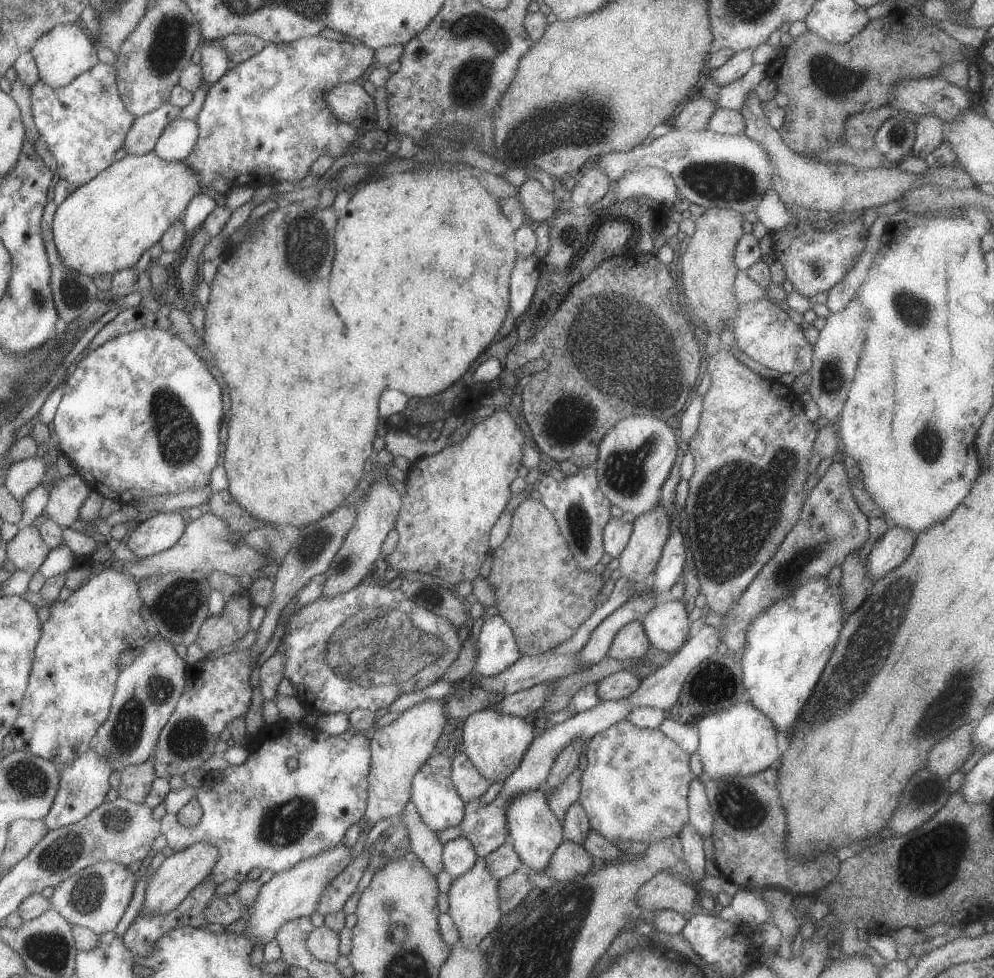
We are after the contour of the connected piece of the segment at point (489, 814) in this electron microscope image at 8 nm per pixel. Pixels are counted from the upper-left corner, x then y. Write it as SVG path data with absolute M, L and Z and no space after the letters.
M480 797L466 804L468 808L459 827L462 836L470 839L478 857L484 858L510 841L504 804L500 797L486 805L482 805Z

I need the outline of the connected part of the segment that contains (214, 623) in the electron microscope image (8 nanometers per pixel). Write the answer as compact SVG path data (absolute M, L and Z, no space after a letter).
M240 594L226 602L223 611L218 616L208 615L200 627L197 645L206 654L216 652L241 640L251 630L250 615L255 606L248 594Z

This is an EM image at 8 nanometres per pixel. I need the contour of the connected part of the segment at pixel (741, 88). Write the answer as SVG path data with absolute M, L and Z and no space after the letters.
M754 63L742 78L720 86L717 103L720 107L740 111L748 93L766 76L766 65Z

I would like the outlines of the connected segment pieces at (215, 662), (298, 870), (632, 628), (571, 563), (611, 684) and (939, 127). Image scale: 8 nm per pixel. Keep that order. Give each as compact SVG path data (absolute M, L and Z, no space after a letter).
M250 647L210 659L208 657L188 666L186 686L177 707L160 731L154 756L155 775L170 780L188 770L200 768L202 763L215 753L214 746L220 733L235 718L246 716L252 702L253 687L250 674L259 652Z
M340 841L338 845L317 854L315 857L305 858L291 866L288 870L274 873L271 880L262 885L249 916L245 919L245 930L253 946L258 943L270 942L277 935L285 922L300 917L310 917L319 907L320 899L330 883L351 863L350 847Z
M633 620L615 634L609 655L619 661L636 661L644 657L650 644L643 624Z
M526 498L516 508L509 535L493 554L488 582L492 585L495 606L499 615L512 627L522 655L539 655L549 652L572 638L572 635L598 608L598 596L605 584L595 570L582 570L576 562L568 543L562 536L554 515L542 501Z
M628 669L612 673L596 683L598 698L601 701L628 698L640 686L640 683L641 679Z
M934 113L919 116L917 137L912 148L917 157L932 152L945 141L945 128L945 122Z

